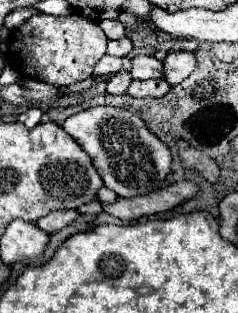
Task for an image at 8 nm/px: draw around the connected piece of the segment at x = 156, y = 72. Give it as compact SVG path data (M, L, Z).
M134 56L130 74L134 80L146 80L146 78L162 78L162 62L154 56Z

